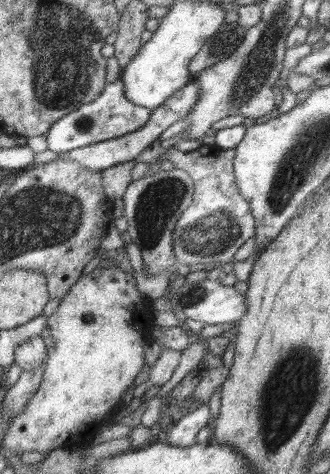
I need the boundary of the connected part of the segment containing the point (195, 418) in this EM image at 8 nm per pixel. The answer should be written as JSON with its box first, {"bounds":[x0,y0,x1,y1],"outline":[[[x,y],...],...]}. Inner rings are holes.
{"bounds":[165,403,210,448],"outline":[[[207,403],[190,410],[165,430],[168,444],[181,448],[194,445],[198,431],[206,427],[208,420],[210,420],[210,408]]]}

